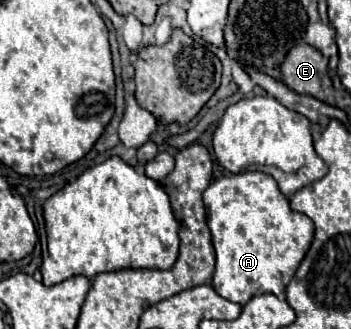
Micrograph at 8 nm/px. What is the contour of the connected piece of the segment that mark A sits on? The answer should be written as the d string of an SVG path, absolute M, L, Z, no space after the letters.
M264 172L222 176L206 188L204 206L216 250L214 290L236 304L246 304L252 296L266 292L282 300L288 280L292 280L310 248L314 236L312 220L294 212L276 180Z

